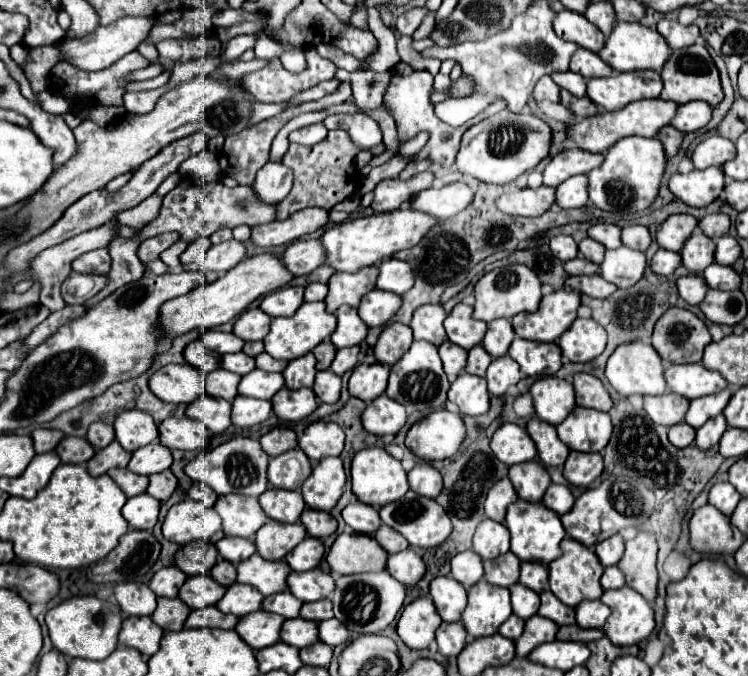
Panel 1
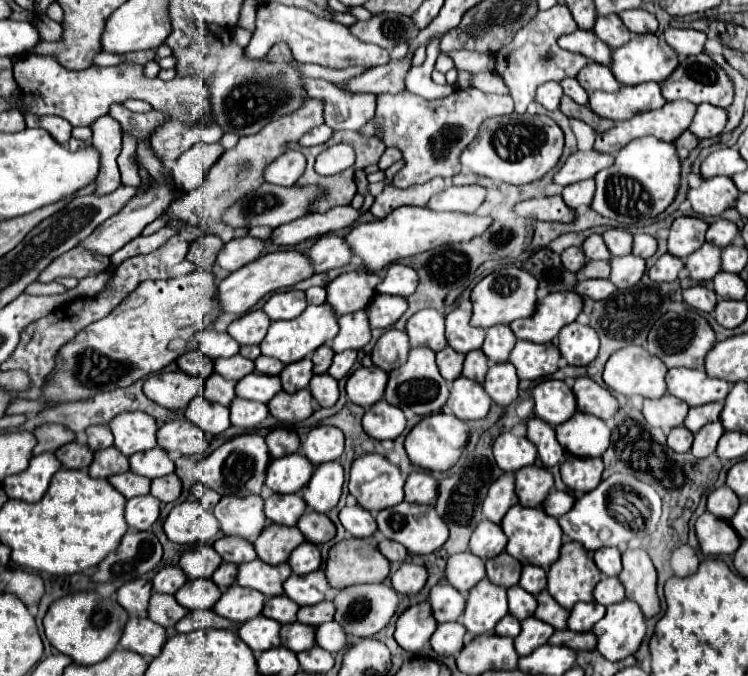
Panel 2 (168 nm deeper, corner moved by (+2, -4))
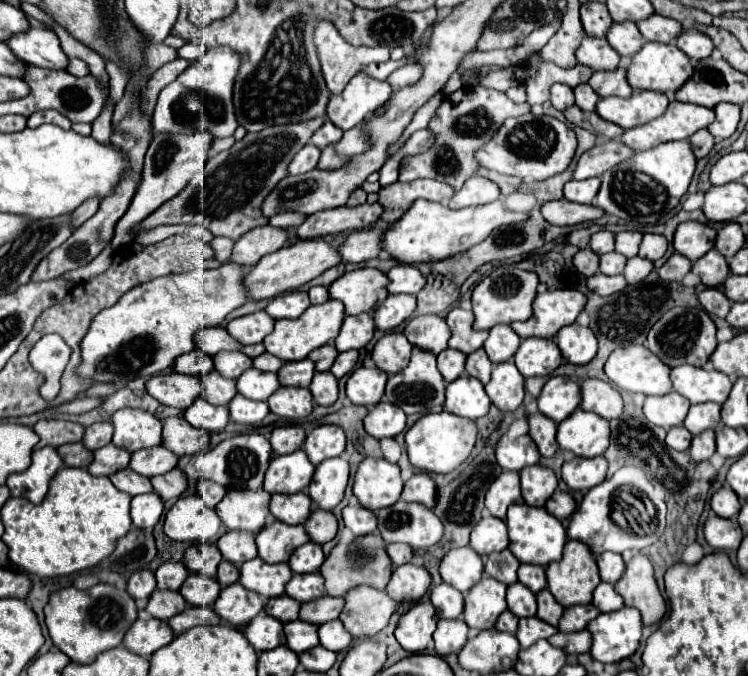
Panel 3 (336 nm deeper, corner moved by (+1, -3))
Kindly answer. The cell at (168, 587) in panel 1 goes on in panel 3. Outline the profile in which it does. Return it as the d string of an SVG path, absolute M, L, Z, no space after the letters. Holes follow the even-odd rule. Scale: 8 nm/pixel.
M168 561L164 565L158 567L156 571L156 581L158 581L158 589L170 589L170 591L178 591L182 587L182 583L186 581L188 571L184 567L184 563L174 563Z

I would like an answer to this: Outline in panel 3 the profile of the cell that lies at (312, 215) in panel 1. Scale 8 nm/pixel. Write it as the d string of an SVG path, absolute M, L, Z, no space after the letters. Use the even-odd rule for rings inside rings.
M378 203L326 209L306 217L304 223L298 225L296 233L300 239L314 239L314 237L342 233L342 231L366 229L380 219L380 213L382 213L382 207Z

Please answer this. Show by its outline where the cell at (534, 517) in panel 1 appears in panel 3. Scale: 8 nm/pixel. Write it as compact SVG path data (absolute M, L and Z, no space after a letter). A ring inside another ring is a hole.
M526 503L510 505L506 525L508 525L508 535L510 535L508 549L516 555L520 563L534 563L534 565L546 567L548 563L558 561L562 557L562 549L566 543L566 529L544 507L530 507Z

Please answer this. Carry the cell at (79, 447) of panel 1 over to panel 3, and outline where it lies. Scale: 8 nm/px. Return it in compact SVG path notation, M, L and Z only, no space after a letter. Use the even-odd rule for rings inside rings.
M68 443L58 447L60 457L68 467L82 467L86 469L92 463L92 451L88 451L82 443Z

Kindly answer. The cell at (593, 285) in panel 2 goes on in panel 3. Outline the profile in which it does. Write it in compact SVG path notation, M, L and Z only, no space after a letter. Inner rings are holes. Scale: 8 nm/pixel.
M596 273L596 275L586 279L586 285L588 285L590 291L594 291L598 295L612 295L612 293L618 293L626 287L626 279L622 275L606 277L602 273Z

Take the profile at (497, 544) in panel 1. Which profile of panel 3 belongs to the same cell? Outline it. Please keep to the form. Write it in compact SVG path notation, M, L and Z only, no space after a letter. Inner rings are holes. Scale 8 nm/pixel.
M492 515L484 517L470 535L470 547L478 555L490 555L494 551L502 551L508 547L508 529L502 519Z

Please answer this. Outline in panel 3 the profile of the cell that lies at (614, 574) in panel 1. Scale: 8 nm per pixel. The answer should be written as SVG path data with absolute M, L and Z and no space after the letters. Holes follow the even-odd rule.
M600 583L596 589L594 589L594 601L592 601L602 613L608 613L608 611L616 611L616 609L622 609L624 607L624 599L616 593L614 585L610 583Z

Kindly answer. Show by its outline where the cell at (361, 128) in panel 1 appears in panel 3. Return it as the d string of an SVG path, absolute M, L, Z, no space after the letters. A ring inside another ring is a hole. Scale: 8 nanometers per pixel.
M358 73L340 95L330 95L326 115L336 127L348 131L362 123L374 109L384 105L390 95L392 87L388 81L376 81Z

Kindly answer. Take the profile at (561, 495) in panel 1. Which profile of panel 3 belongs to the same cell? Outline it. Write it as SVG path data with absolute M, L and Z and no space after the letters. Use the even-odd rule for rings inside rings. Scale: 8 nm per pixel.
M554 493L546 503L546 511L550 511L550 515L554 515L556 519L570 517L574 509L576 509L576 503L568 493Z

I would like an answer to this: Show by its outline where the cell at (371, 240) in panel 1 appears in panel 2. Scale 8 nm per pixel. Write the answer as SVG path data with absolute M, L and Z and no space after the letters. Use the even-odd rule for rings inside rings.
M401 206L383 220L357 224L351 230L351 234L345 238L353 254L363 260L365 268L369 272L379 272L401 258L409 258L433 250L441 244L467 242L475 236L481 236L481 232L485 232L491 224L493 218L489 216L475 216L475 214L461 214L461 212L433 212L429 208L419 208L419 206Z

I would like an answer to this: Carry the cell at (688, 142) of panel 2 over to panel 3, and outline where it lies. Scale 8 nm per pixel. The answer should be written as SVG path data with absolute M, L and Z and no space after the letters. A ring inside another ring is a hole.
M706 129L696 131L688 141L690 141L692 151L694 151L694 155L696 155L698 159L706 157L706 155L710 153L710 149L714 147L714 137L712 137L712 135L708 135L708 131L706 131Z

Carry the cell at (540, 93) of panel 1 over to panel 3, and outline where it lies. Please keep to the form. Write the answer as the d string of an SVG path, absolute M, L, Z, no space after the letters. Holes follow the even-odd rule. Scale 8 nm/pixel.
M554 83L554 85L550 87L550 103L552 103L556 109L560 109L560 111L564 111L564 109L570 107L570 105L574 105L574 93L572 93L572 89L566 87L566 85Z

